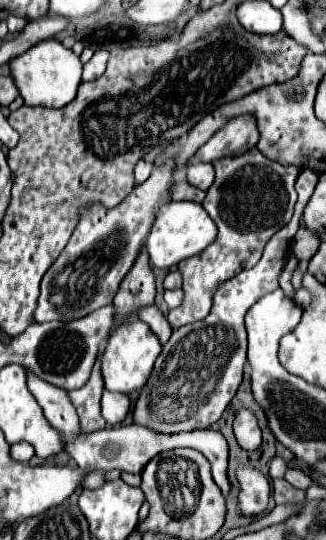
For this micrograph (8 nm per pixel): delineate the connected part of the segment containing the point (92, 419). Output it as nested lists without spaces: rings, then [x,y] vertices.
[[[98,355],[98,361],[94,363],[88,383],[84,387],[68,393],[72,405],[78,411],[84,431],[98,431],[98,429],[106,427],[106,421],[100,415],[102,391],[104,391],[104,379],[102,379],[102,371],[100,371],[100,355]]]

